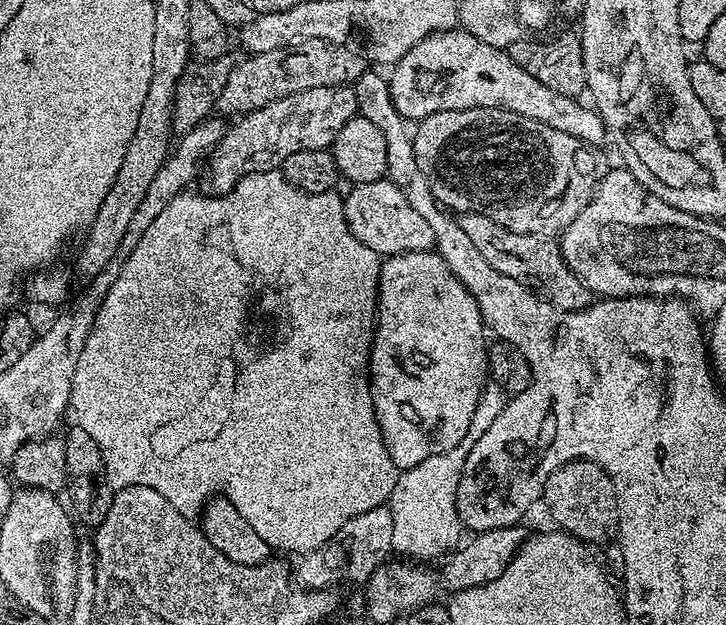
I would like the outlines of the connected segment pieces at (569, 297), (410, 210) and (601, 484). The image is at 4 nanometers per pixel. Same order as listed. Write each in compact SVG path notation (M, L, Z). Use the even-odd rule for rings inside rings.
M477 212L463 213L459 217L459 222L463 233L470 238L470 242L474 242L478 254L482 254L482 258L486 258L486 262L494 266L498 274L506 274L506 278L514 278L514 282L518 282L537 297L550 302L553 309L560 308L561 313L575 312L577 308L585 307L589 303L588 289L569 270L559 247L551 239L530 234L514 234L514 230L506 230Z
M391 178L352 184L343 197L344 217L350 230L381 257L398 256L401 252L426 252L433 247L428 216L408 201L408 196Z
M571 460L554 470L554 474L546 478L542 500L545 505L548 503L548 512L556 519L555 527L559 531L575 536L577 540L583 540L589 545L603 545L609 539L607 536L617 531L618 513L612 479L605 474L602 466L594 462Z

